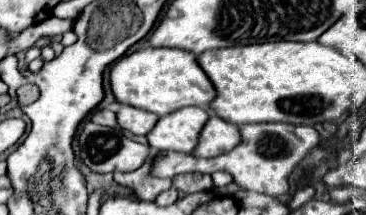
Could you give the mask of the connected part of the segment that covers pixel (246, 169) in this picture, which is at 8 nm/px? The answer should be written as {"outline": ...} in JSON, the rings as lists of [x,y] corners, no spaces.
{"outline":[[[281,122],[243,124],[239,126],[239,132],[241,132],[241,142],[231,152],[221,154],[217,158],[195,160],[191,154],[159,152],[153,172],[155,176],[161,176],[161,178],[173,178],[185,172],[213,174],[217,170],[225,170],[245,190],[257,190],[269,196],[281,196],[289,190],[287,178],[293,172],[293,168],[307,156],[311,148],[319,144],[319,134],[313,126],[293,126],[293,124],[281,124]]]}

